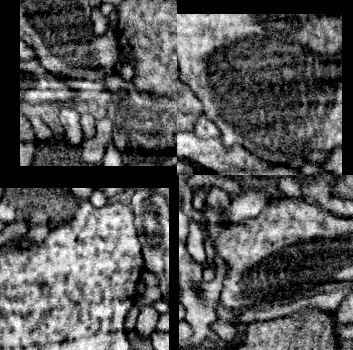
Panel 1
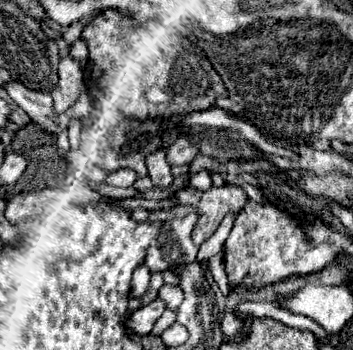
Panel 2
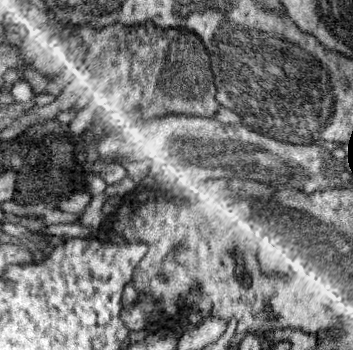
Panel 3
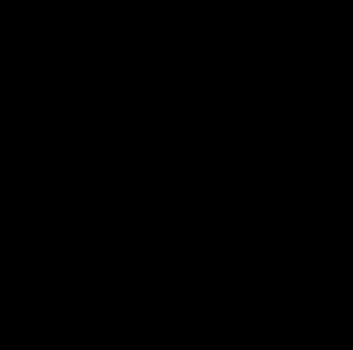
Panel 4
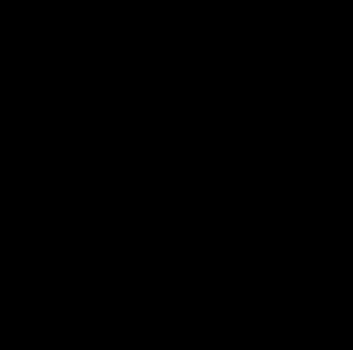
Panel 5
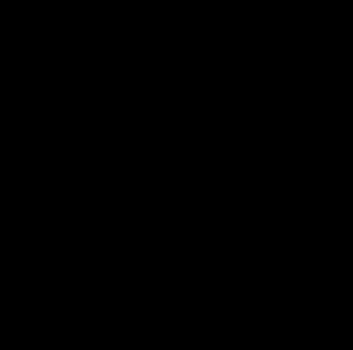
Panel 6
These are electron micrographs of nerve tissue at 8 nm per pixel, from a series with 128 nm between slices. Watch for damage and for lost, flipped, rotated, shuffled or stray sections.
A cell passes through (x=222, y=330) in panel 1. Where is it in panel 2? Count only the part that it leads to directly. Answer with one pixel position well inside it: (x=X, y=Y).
(x=231, y=325)

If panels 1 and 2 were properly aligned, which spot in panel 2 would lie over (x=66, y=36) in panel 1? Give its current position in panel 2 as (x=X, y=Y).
(x=37, y=61)

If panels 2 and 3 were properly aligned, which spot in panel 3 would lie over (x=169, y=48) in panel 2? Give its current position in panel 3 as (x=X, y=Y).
(x=161, y=47)

